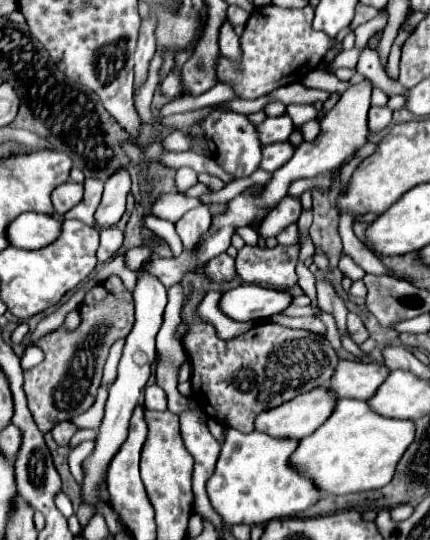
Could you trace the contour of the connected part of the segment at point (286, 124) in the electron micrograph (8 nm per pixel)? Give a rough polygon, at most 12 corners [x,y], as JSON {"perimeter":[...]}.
{"perimeter":[[287,114],[257,126],[263,146],[283,142],[293,132]]}

